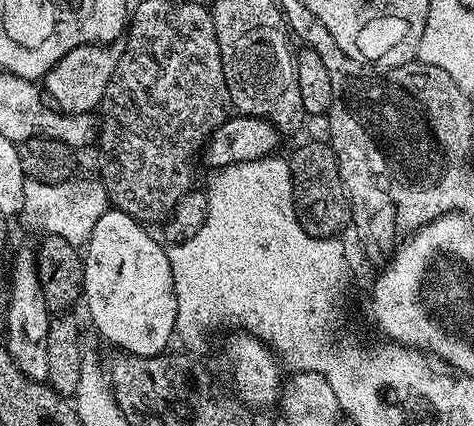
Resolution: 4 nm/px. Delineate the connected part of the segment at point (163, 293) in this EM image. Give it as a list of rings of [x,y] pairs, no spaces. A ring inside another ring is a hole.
[[[109,207],[98,222],[86,245],[84,257],[83,303],[88,303],[88,316],[104,340],[109,340],[121,353],[131,356],[158,356],[177,335],[176,311],[178,302],[174,294],[174,278],[170,270],[165,245],[160,245],[145,225],[130,214]]]

